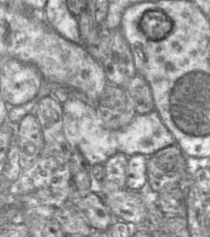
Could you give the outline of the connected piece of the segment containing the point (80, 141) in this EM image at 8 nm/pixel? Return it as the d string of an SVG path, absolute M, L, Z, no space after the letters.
M73 90L72 95L62 103L62 109L63 132L66 140L91 166L104 164L116 153L123 153L128 157L134 154L143 154L148 157L167 146L176 144L174 136L164 125L156 110L137 114L127 126L111 130L104 127L97 105L89 102L76 90Z

